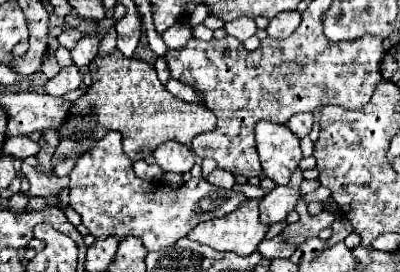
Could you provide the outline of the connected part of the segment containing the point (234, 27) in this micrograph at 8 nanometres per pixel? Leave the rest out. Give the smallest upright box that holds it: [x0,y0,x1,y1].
[226,18,256,42]

